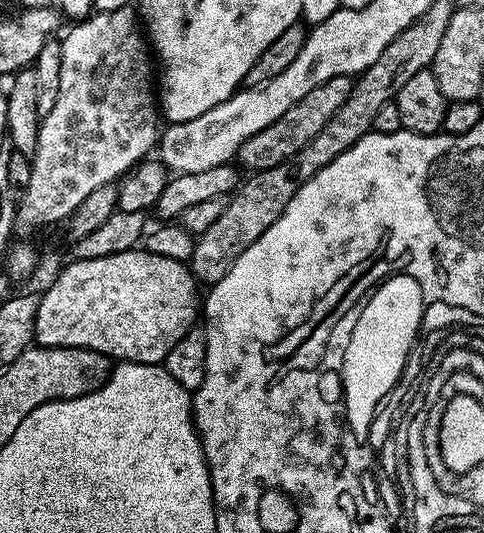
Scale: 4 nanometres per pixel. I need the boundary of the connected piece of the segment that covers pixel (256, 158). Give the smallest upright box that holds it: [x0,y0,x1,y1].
[237,76,352,172]

